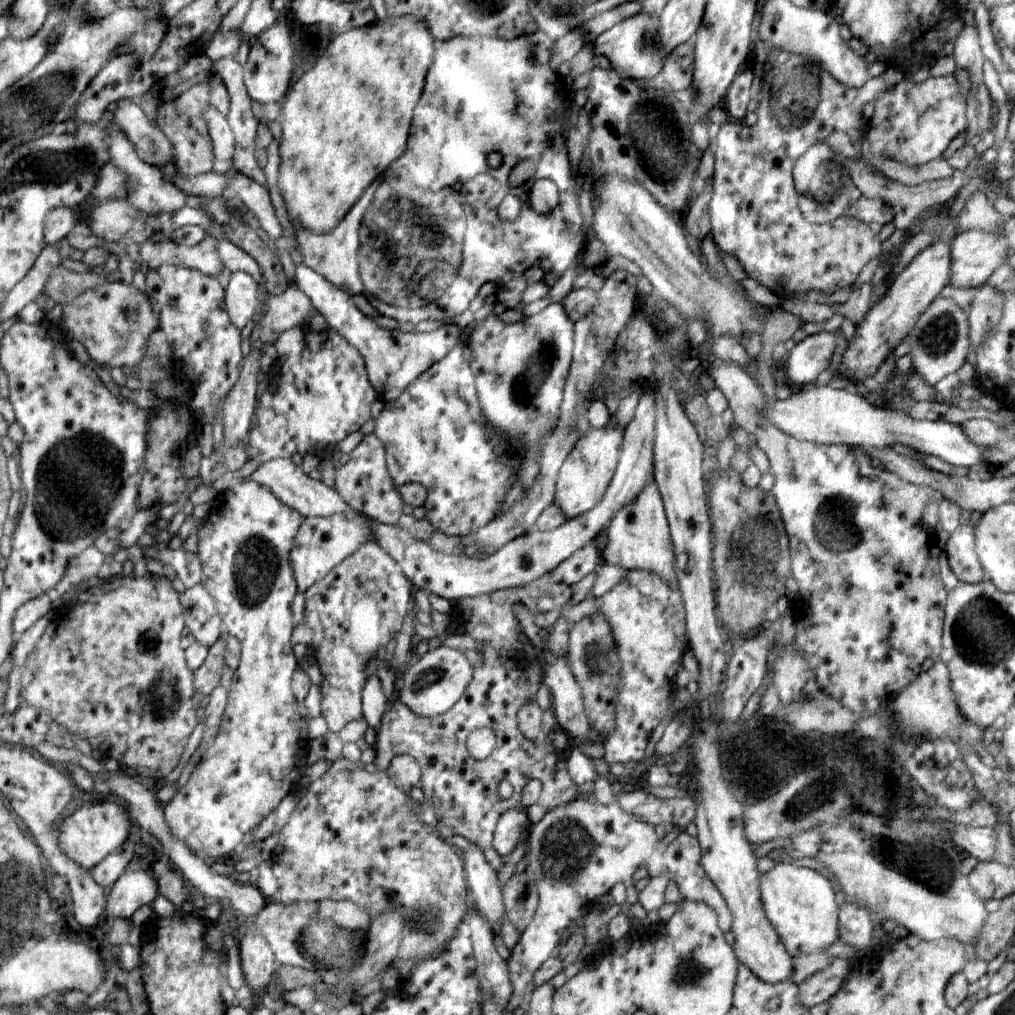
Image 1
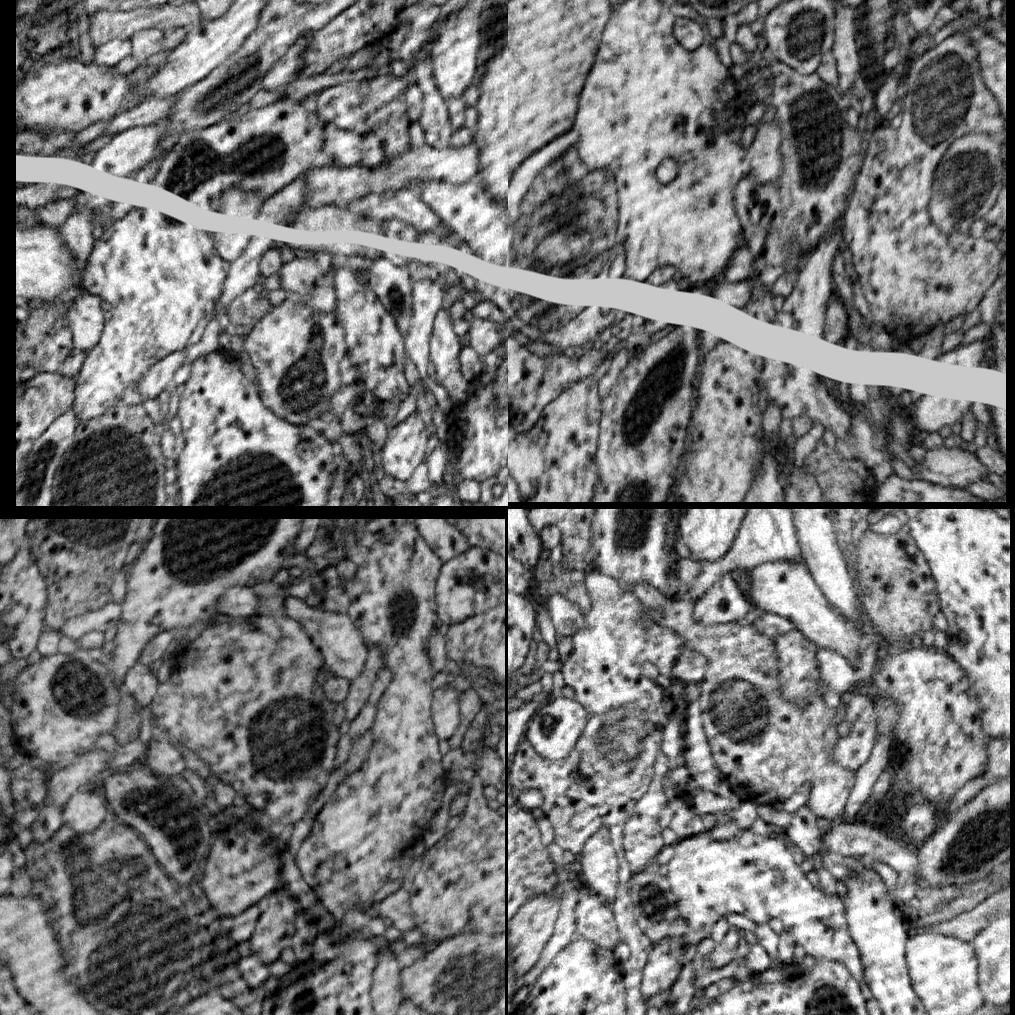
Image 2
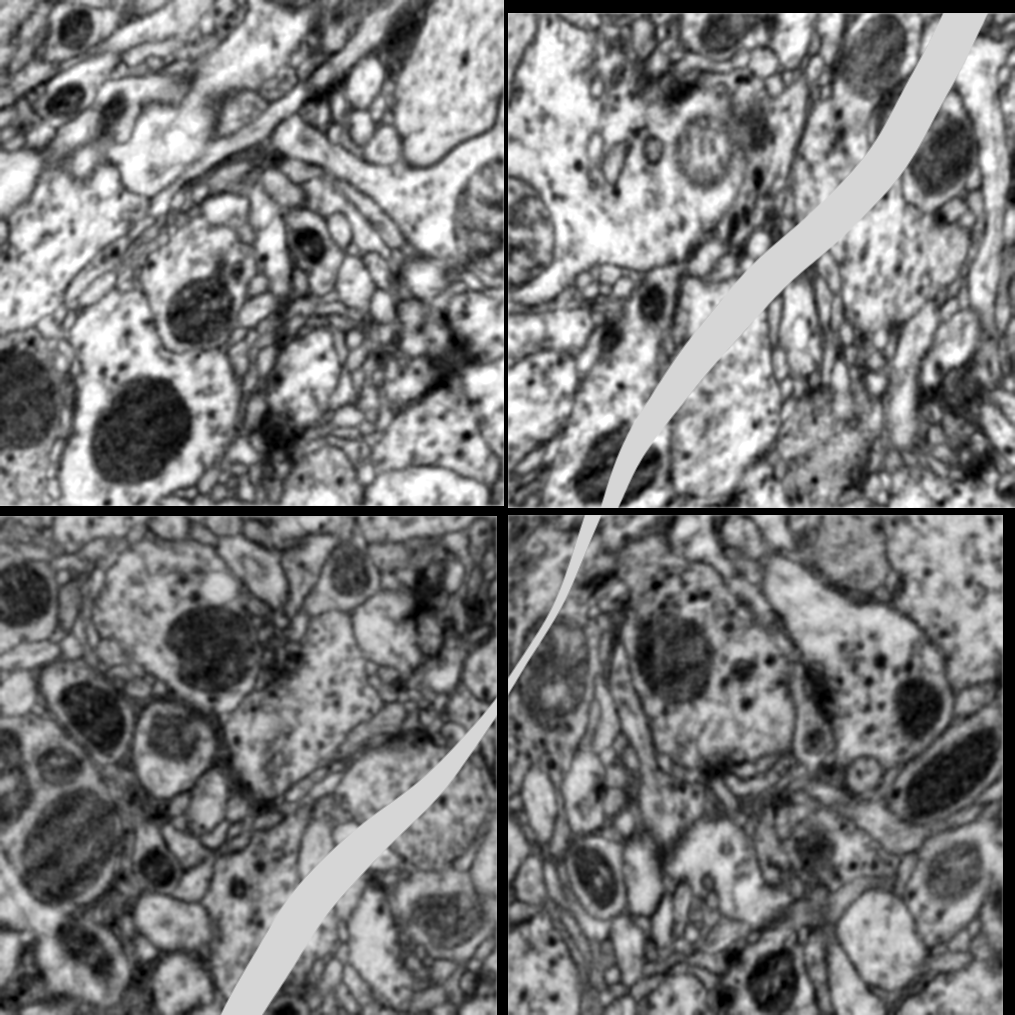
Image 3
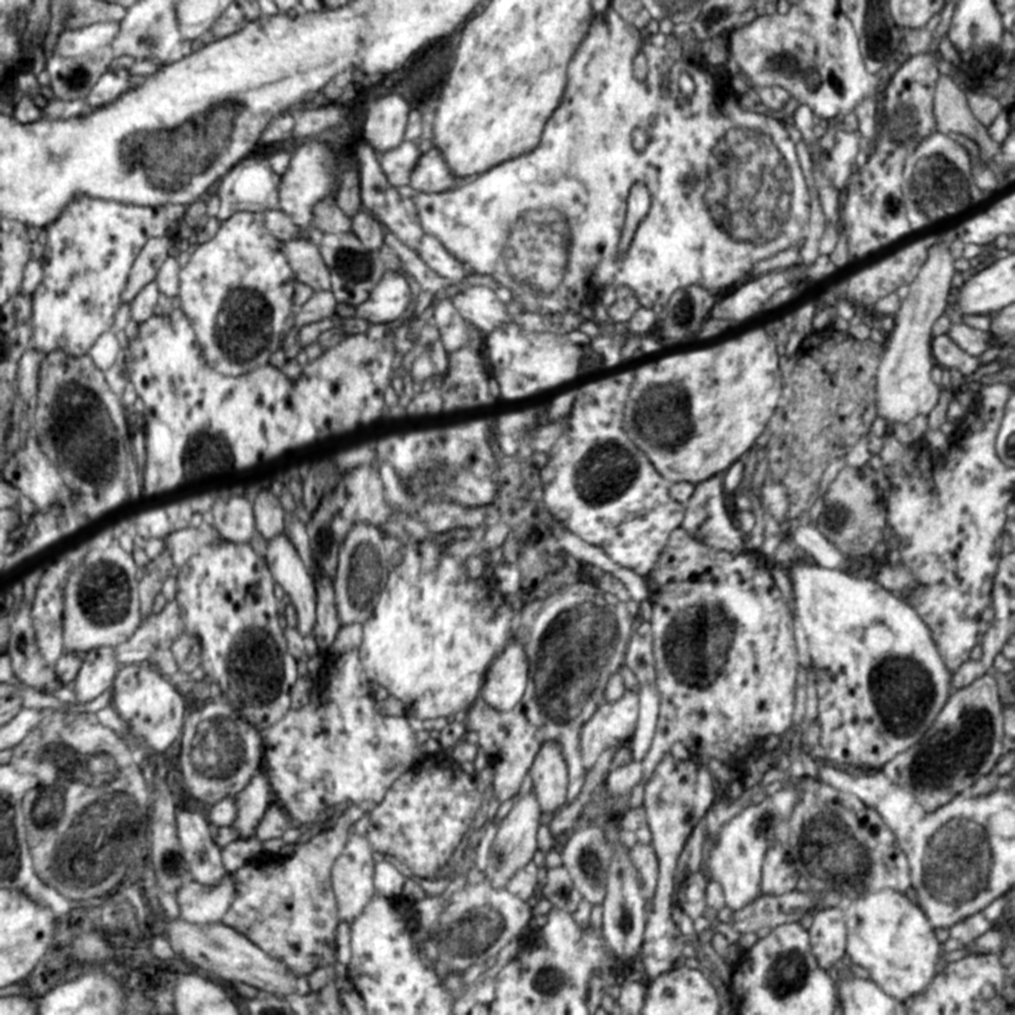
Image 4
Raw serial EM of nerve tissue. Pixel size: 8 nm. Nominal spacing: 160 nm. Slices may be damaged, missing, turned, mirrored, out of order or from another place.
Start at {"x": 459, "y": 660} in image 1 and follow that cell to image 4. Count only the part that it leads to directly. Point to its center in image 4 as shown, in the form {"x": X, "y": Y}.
{"x": 507, "y": 685}

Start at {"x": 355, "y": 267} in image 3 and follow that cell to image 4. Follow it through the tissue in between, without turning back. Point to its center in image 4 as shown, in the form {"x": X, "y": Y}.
{"x": 390, "y": 299}

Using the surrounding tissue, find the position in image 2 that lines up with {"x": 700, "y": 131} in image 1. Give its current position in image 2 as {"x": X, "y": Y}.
{"x": 840, "y": 127}

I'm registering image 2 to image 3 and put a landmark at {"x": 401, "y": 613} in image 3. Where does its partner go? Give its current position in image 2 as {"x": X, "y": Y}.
{"x": 479, "y": 688}

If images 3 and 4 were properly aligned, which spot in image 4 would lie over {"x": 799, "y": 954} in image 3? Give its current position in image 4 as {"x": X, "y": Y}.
{"x": 794, "y": 944}

